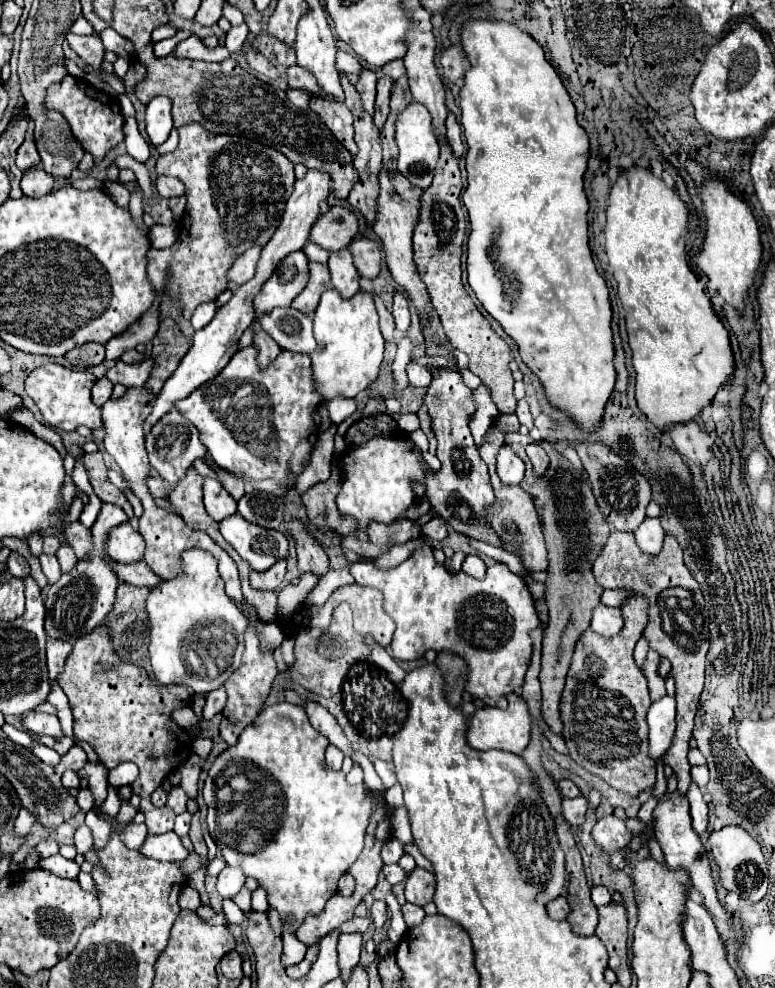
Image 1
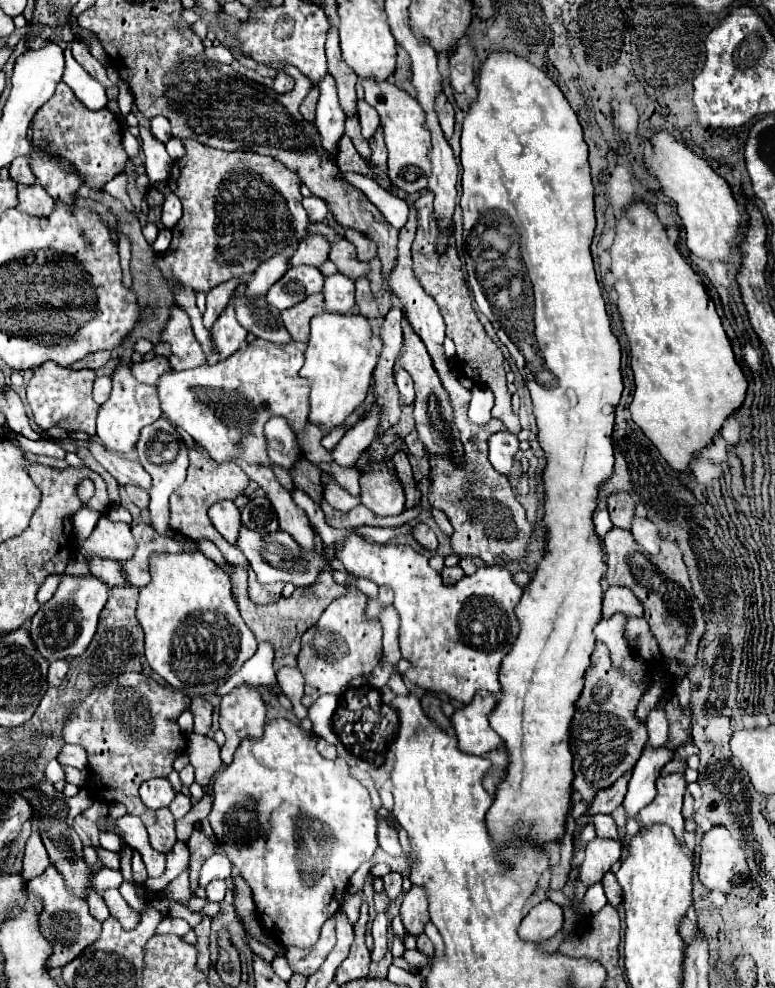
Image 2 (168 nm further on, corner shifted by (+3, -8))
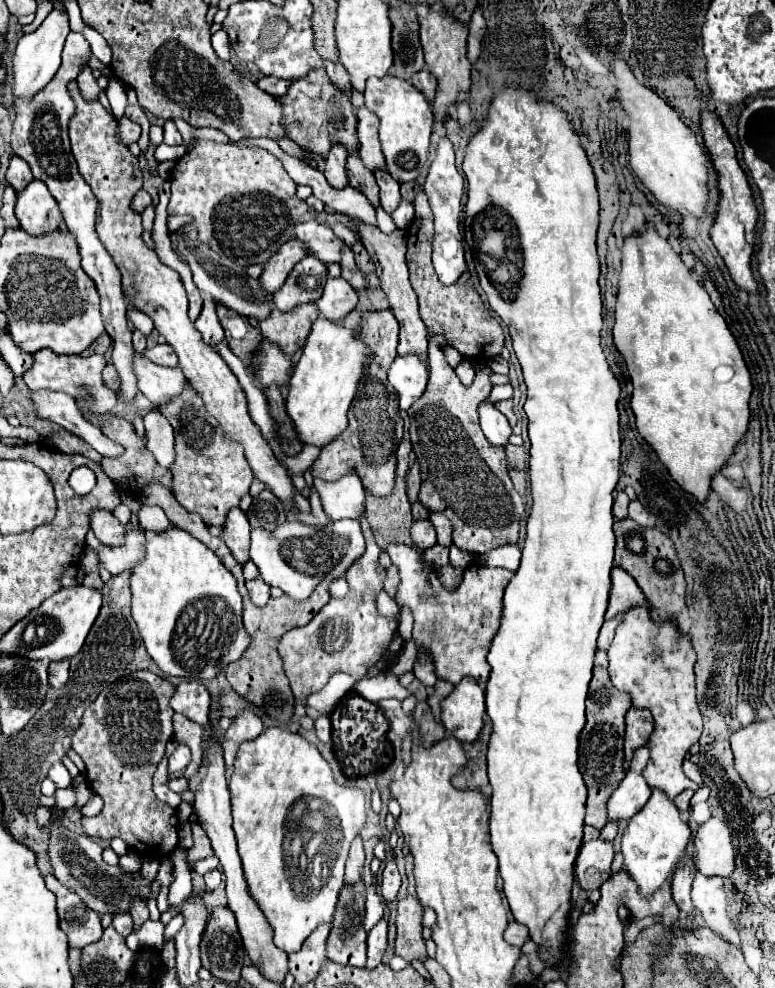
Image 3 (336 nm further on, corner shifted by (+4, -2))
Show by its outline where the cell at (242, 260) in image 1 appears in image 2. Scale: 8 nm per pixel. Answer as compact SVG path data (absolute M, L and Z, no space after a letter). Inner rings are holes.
M236 277L236 279L230 279L218 287L214 287L208 297L206 297L206 313L204 313L204 327L210 329L212 323L218 319L218 315L224 311L224 307L228 305L232 293L238 289L238 285L246 283L248 277Z

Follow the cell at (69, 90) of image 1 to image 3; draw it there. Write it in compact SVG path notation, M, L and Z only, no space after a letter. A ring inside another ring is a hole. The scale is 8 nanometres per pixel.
M69 83L69 94L75 101L75 115L69 123L69 137L71 137L71 147L73 147L73 157L77 161L81 177L87 181L91 187L93 195L99 201L97 209L97 225L95 231L105 243L105 249L117 263L117 269L121 271L121 285L123 285L123 295L127 301L133 301L133 305L149 315L155 323L155 329L165 337L165 341L175 349L179 357L179 367L191 381L191 385L201 393L207 411L221 423L225 433L233 439L239 441L245 447L247 461L251 463L253 475L267 483L267 489L273 491L287 509L291 509L293 503L293 483L287 475L287 469L275 459L269 443L261 435L259 427L253 423L247 411L247 399L245 393L237 381L237 377L231 373L227 363L221 359L221 355L211 349L209 345L203 343L199 331L191 323L187 315L187 293L185 287L179 279L179 273L173 271L171 267L163 265L161 259L157 257L155 249L147 247L141 233L141 215L131 211L131 197L141 189L143 185L143 175L139 169L137 157L131 155L131 151L121 145L115 137L115 127L117 121L115 117L99 103L87 103L81 93L77 83Z

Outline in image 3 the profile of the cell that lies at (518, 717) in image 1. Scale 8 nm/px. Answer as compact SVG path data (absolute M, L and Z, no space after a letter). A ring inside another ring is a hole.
M473 677L461 679L441 701L441 723L461 743L473 743L483 727L485 691Z

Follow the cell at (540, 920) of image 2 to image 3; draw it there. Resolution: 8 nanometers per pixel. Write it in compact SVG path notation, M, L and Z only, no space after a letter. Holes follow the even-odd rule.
M511 921L509 927L503 933L503 939L509 941L511 945L515 945L515 947L523 947L523 943L529 941L529 931L527 931L525 925L521 925L517 921Z

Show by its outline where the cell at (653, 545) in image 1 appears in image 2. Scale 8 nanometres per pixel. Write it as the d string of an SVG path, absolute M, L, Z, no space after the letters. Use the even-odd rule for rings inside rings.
M634 517L632 521L632 535L636 539L638 545L642 545L642 549L650 555L658 553L658 529L656 525L650 521L650 519L640 519L640 517Z

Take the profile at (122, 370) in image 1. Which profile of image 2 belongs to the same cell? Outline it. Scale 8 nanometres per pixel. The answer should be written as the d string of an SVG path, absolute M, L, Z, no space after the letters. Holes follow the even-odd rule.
M154 357L152 361L142 361L142 363L134 363L132 369L134 379L146 385L156 385L158 377L162 377L162 373L170 371L170 363L164 357Z

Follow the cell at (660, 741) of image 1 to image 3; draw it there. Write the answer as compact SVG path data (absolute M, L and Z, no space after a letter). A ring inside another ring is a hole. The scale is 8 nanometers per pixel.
M629 771L607 801L607 819L629 821L645 805L649 795L649 785L645 783L643 775Z

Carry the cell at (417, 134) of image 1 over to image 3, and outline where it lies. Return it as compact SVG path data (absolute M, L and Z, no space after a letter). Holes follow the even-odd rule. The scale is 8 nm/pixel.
M369 77L365 107L379 117L379 139L391 177L397 181L417 179L427 167L427 149L433 129L433 113L425 95L421 95L421 91L417 91L409 81L399 77Z

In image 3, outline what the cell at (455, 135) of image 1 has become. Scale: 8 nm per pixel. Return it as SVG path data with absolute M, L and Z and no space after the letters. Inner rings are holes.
M417 71L417 75L411 77L411 83L429 99L429 103L433 101L435 97L435 89L437 89L437 79L429 73L429 71Z

